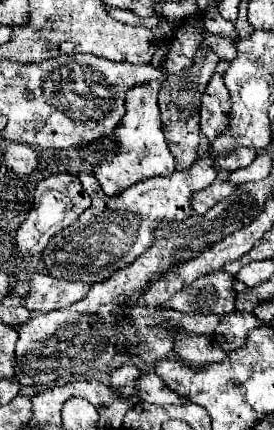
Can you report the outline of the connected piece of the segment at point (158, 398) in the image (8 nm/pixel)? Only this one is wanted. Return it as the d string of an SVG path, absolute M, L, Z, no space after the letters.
M156 372L142 374L142 378L138 378L138 382L136 382L136 390L138 390L138 398L142 402L150 402L150 404L158 404L158 406L188 404L188 400L170 392L170 388L166 388L166 384L162 382L162 378Z

